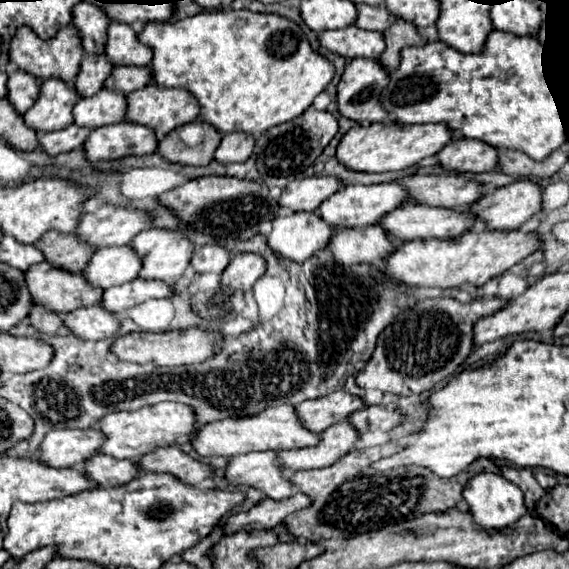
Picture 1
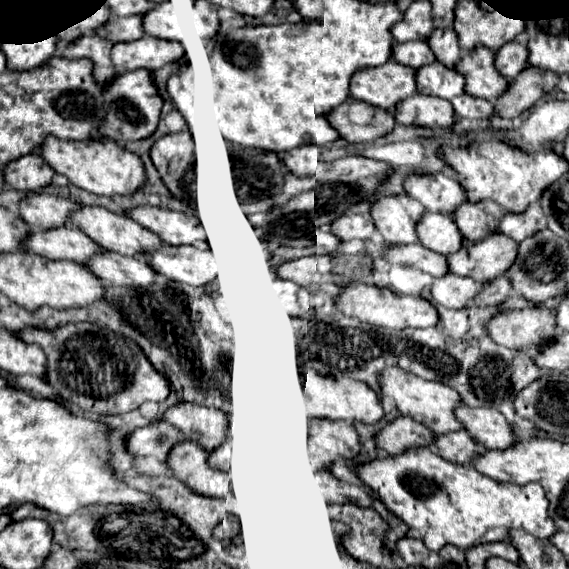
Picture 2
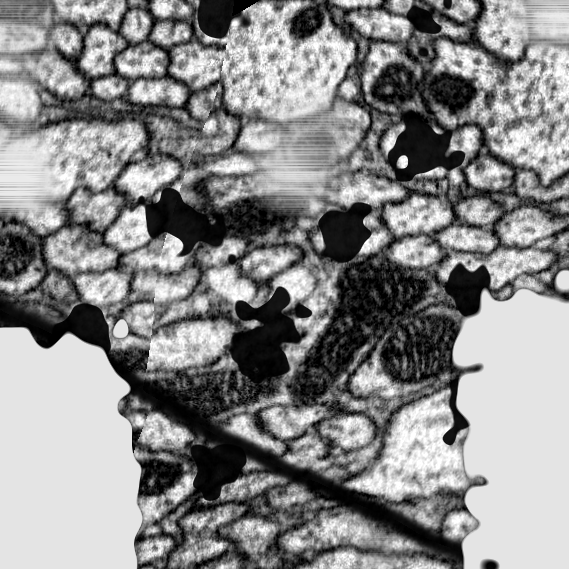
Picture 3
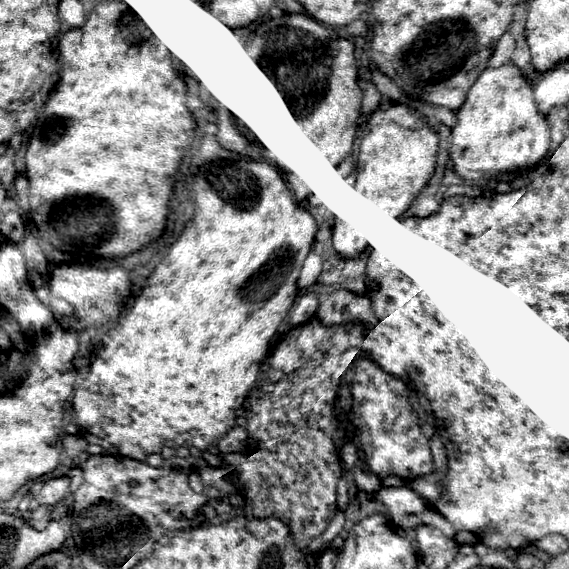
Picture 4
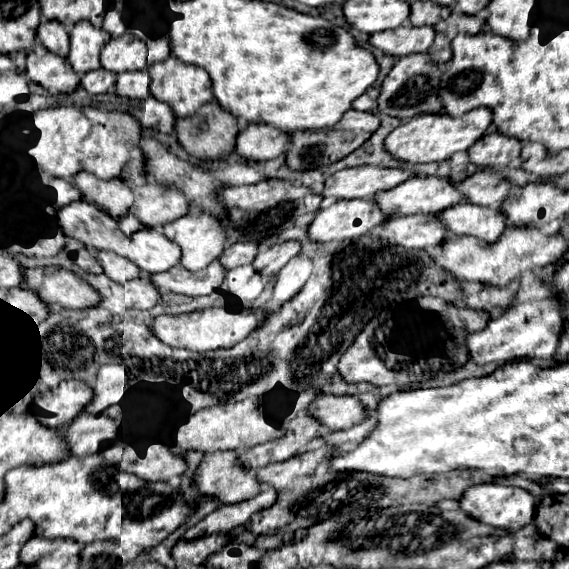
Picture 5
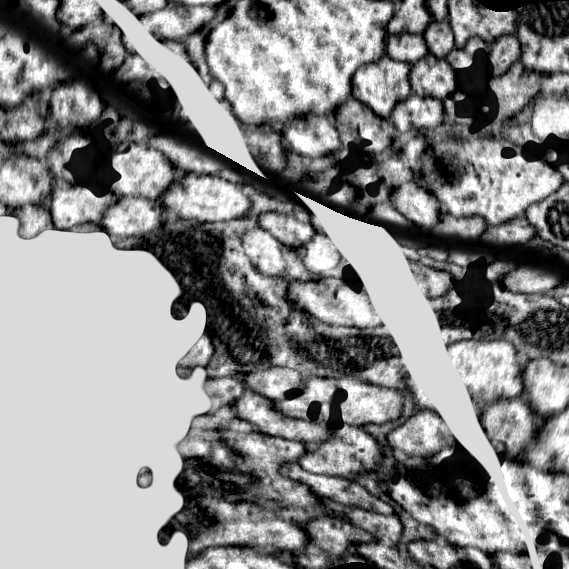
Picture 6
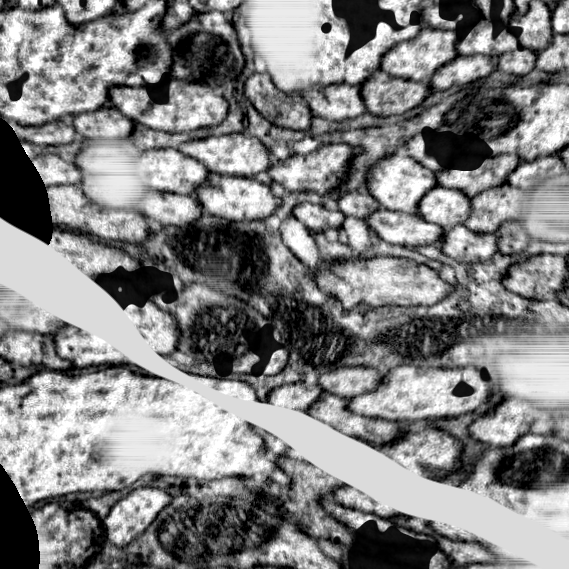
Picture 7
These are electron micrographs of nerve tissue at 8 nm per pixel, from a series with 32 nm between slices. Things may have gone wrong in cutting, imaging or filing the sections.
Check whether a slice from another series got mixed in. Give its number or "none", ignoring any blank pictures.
4

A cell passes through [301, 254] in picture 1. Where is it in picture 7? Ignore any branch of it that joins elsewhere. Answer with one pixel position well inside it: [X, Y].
[237, 199]

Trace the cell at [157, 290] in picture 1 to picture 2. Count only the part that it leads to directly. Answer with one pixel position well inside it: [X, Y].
[435, 265]

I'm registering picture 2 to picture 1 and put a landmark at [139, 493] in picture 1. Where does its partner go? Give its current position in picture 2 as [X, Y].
[431, 468]

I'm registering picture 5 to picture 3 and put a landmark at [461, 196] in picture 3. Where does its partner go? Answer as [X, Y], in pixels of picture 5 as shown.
[460, 176]

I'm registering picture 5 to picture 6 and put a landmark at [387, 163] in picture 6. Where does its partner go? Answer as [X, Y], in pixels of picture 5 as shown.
[192, 165]

